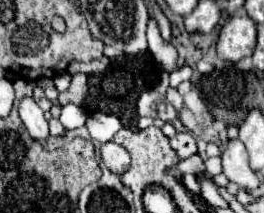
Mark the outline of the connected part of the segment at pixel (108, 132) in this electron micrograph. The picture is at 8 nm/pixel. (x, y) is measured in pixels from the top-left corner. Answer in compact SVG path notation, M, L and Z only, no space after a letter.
M94 113L88 117L86 121L86 129L90 133L90 137L96 141L96 143L106 143L114 137L116 131L122 129L122 121L114 115L114 113Z

